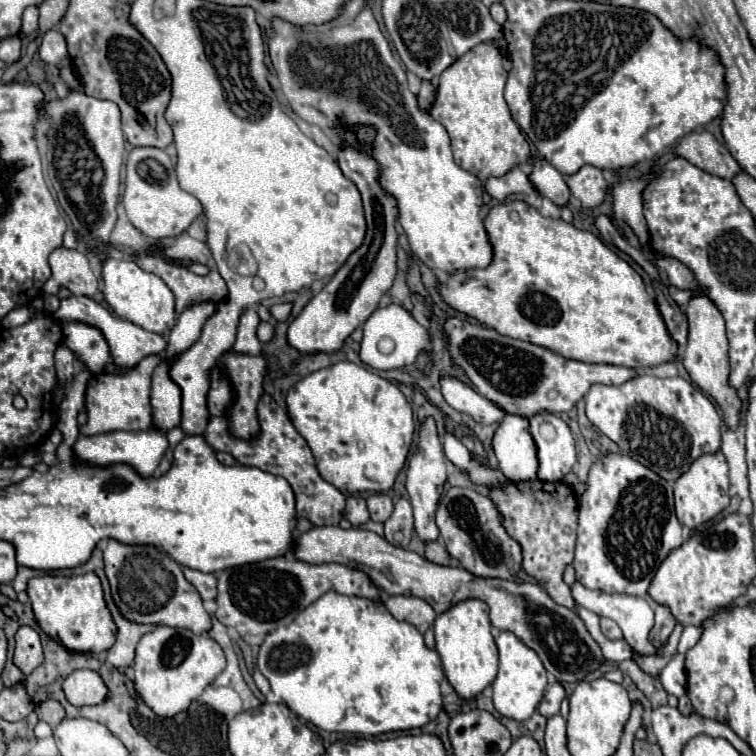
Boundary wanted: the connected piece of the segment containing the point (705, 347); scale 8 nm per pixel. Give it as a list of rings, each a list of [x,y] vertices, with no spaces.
[[[693,297],[687,305],[685,315],[689,319],[689,341],[687,341],[687,349],[683,353],[685,371],[689,373],[691,381],[717,403],[725,427],[729,431],[737,431],[743,405],[737,395],[737,389],[729,385],[729,355],[727,355],[729,345],[727,345],[727,337],[725,337],[725,321],[723,321],[719,309],[707,297]]]

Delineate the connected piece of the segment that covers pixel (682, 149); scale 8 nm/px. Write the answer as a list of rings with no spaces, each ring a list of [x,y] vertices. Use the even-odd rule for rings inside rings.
[[[693,131],[691,135],[683,137],[675,147],[675,153],[699,169],[723,179],[733,179],[743,171],[727,147],[723,147],[709,131]]]

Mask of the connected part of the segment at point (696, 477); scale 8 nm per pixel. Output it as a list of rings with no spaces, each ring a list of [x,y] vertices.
[[[723,453],[703,455],[699,457],[691,469],[675,481],[675,511],[681,525],[695,529],[701,523],[711,521],[729,505],[729,477],[727,477],[727,461]]]

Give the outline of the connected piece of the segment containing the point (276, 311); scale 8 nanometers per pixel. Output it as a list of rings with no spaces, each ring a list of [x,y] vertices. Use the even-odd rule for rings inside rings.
[[[273,303],[271,307],[269,307],[269,313],[275,317],[275,321],[287,321],[287,317],[291,315],[291,309],[293,309],[293,305],[291,303]]]

